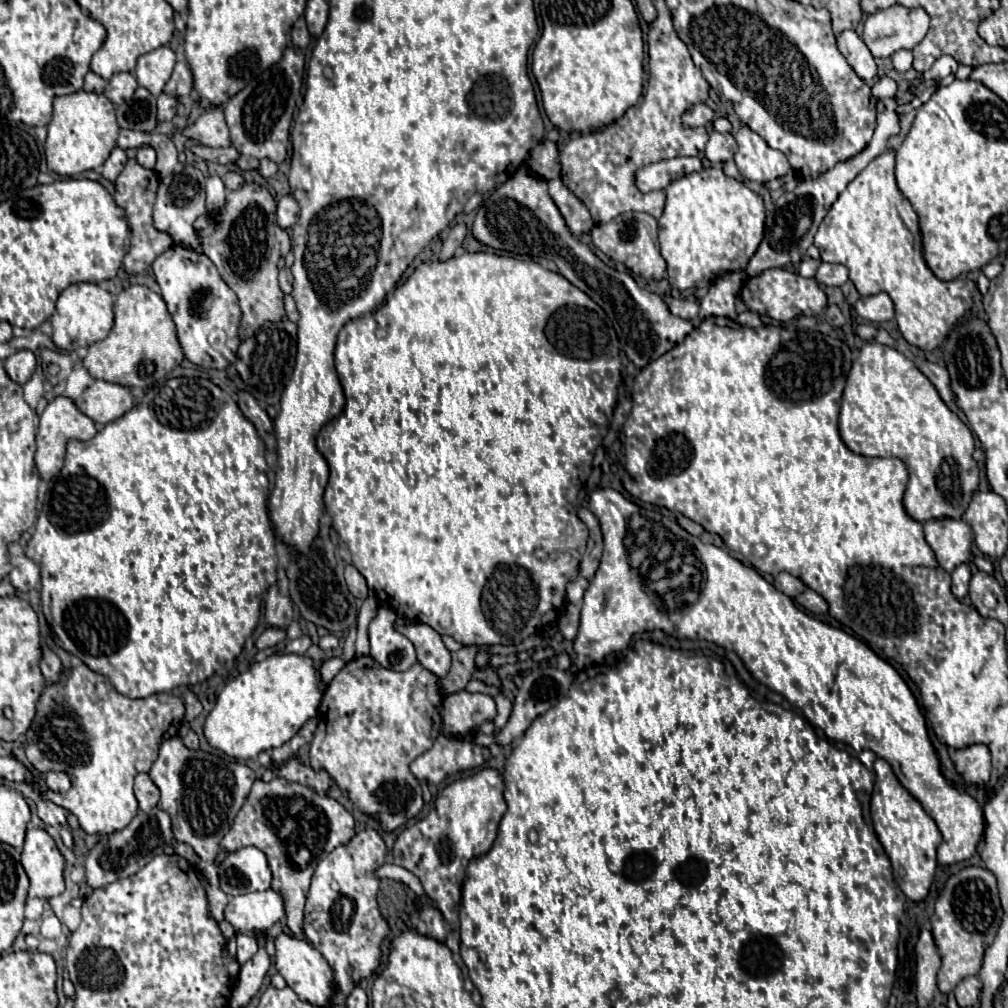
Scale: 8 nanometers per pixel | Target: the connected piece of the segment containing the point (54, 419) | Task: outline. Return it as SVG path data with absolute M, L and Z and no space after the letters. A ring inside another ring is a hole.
M56 397L54 401L48 403L48 407L42 411L40 415L40 423L38 423L38 431L36 431L36 469L40 473L40 479L48 481L52 479L64 465L64 453L66 453L66 443L70 439L78 439L78 441L90 441L96 435L96 427L94 421L88 419L84 413L80 413L74 405L74 401L70 401L68 397Z

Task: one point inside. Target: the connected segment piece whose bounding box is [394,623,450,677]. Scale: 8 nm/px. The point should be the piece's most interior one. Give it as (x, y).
(432, 655)

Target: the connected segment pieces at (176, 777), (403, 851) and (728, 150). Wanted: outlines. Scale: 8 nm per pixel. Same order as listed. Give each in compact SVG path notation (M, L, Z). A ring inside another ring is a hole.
M176 735L162 743L160 755L150 769L150 779L160 791L160 809L172 817L174 837L180 843L188 843L200 855L200 881L208 893L212 917L216 921L222 921L228 897L226 893L220 893L218 865L214 863L214 857L220 851L222 837L230 831L240 807L250 793L250 787L256 779L254 771L234 759L222 759L204 751L192 751Z
M484 767L470 777L456 779L442 787L434 799L434 809L430 809L426 817L404 827L394 841L394 865L412 871L420 879L426 897L444 915L452 929L458 929L466 865L470 859L484 855L492 847L504 813L506 799L502 773L498 769Z
M712 131L710 139L706 143L704 155L706 155L706 159L710 163L724 163L724 161L734 157L734 151L736 151L736 141L734 141L734 137L730 133Z

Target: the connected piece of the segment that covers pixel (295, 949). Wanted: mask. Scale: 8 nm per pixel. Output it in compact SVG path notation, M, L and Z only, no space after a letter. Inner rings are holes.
M280 933L274 939L274 945L276 945L274 965L276 965L278 973L284 977L284 981L288 983L288 987L294 989L294 993L302 1001L324 1007L332 997L332 969L324 961L322 953L314 945L310 945L306 939L298 939L298 937L288 935L288 933Z

